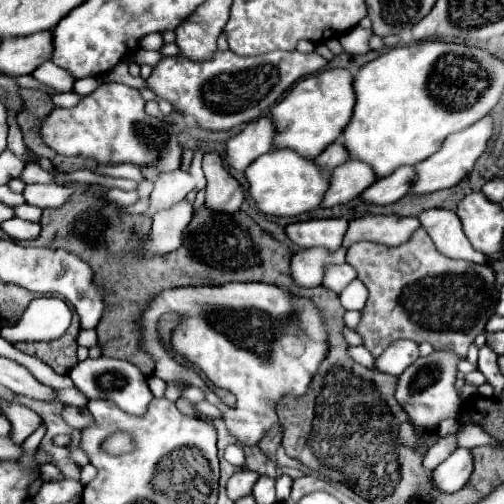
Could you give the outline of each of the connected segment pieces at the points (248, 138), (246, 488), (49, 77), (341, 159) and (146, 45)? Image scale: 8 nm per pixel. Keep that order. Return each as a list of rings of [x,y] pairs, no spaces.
[[[263,115],[249,123],[237,137],[233,137],[227,143],[227,157],[229,165],[243,171],[249,163],[253,163],[257,157],[269,153],[273,149],[273,137],[275,135],[275,123],[269,119],[269,115]]]
[[[241,471],[235,473],[229,481],[227,481],[227,497],[231,501],[239,501],[243,497],[247,497],[255,485],[255,481],[259,479],[255,473],[251,473],[253,477],[241,477]]]
[[[47,61],[39,69],[35,69],[31,75],[37,81],[41,81],[41,83],[57,89],[57,91],[73,91],[73,83],[75,83],[73,75],[69,71],[57,67],[53,61]]]
[[[335,141],[335,143],[331,143],[315,161],[317,161],[317,165],[321,165],[321,169],[333,171],[333,169],[339,167],[341,163],[345,163],[347,159],[349,159],[349,151],[345,149],[343,141]]]
[[[151,33],[149,37],[145,37],[141,41],[141,49],[151,49],[151,51],[159,51],[163,45],[165,45],[165,41],[159,33]]]

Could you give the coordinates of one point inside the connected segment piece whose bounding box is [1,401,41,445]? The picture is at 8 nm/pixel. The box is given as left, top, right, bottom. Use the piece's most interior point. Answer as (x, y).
(24, 421)

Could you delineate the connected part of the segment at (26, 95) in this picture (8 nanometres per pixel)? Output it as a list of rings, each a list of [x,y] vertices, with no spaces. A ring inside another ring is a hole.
[[[21,89],[21,97],[25,101],[25,111],[19,113],[21,129],[23,129],[25,137],[37,137],[37,133],[41,131],[43,119],[55,109],[55,103],[51,101],[51,97],[47,93],[33,91],[33,89]]]

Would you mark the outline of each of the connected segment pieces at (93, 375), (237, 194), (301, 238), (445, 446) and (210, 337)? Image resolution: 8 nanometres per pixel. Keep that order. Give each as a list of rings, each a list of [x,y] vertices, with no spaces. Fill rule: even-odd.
[[[99,357],[99,359],[85,359],[79,361],[71,371],[69,377],[73,379],[75,387],[89,399],[107,399],[113,401],[121,411],[129,413],[129,415],[137,415],[141,417],[147,411],[149,401],[153,399],[153,395],[149,393],[147,387],[147,379],[145,375],[135,367],[129,365],[127,361],[117,361],[117,359],[109,359],[109,357]]]
[[[207,151],[203,155],[203,171],[207,177],[205,205],[213,211],[227,211],[227,213],[237,211],[245,199],[245,193],[239,181],[227,171],[223,157],[213,151]]]
[[[309,219],[309,221],[297,221],[289,223],[285,227],[289,239],[297,243],[299,247],[327,247],[327,249],[339,249],[347,231],[347,219]]]
[[[451,433],[451,435],[445,435],[445,437],[439,435],[437,441],[429,447],[423,465],[425,465],[427,469],[435,469],[435,467],[437,467],[441,461],[445,461],[457,447],[459,447],[459,445],[457,445],[457,433]]]
[[[225,283],[221,287],[175,287],[165,289],[149,301],[139,323],[157,319],[163,313],[177,313],[181,319],[171,333],[171,349],[185,357],[187,363],[199,369],[215,387],[227,389],[235,395],[235,409],[219,409],[227,431],[243,445],[259,445],[259,441],[279,423],[277,405],[283,397],[301,397],[319,363],[329,351],[325,321],[317,305],[307,297],[293,295],[273,283]]]

